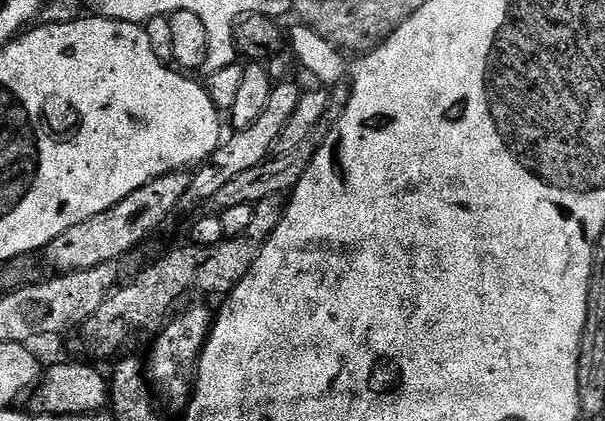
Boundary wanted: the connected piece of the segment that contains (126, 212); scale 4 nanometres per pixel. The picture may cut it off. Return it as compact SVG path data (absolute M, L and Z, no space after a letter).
M177 172L158 176L158 180L150 180L150 184L138 188L138 192L130 192L130 196L126 196L126 200L114 204L114 208L110 208L106 212L98 212L98 216L90 216L90 220L82 220L82 224L74 224L74 228L66 228L66 232L62 232L62 236L58 236L49 246L44 247L42 257L53 266L53 271L56 272L98 268L98 264L120 262L123 254L128 254L135 246L142 245L175 210L178 210L182 196L188 187L188 179L187 173Z

